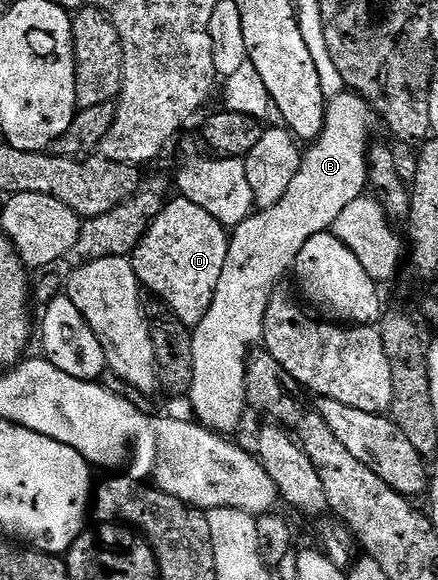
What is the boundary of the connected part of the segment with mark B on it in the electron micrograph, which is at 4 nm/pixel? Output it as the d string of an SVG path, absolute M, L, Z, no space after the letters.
M342 92L328 99L325 107L325 128L320 138L316 139L304 151L301 163L299 164L299 172L295 172L295 180L291 180L291 184L287 188L287 192L283 192L283 200L279 200L279 204L271 204L271 208L266 210L258 209L249 215L247 220L243 220L238 226L232 227L231 237L229 240L229 251L227 252L227 260L223 260L223 273L219 276L219 288L215 288L215 300L211 304L211 308L207 308L207 316L203 316L203 320L199 320L199 324L192 327L193 343L191 344L191 360L193 361L193 375L191 376L191 388L187 395L187 401L193 405L196 421L205 429L214 431L222 436L229 436L233 429L241 422L241 417L247 411L247 399L245 396L245 367L249 361L251 351L265 337L265 319L271 313L271 305L269 301L273 298L273 289L277 286L277 281L286 273L292 271L293 265L297 262L299 252L303 248L303 244L307 244L307 240L311 240L311 236L323 234L332 231L335 220L339 220L343 208L347 208L347 204L351 204L351 200L362 197L366 193L367 183L369 180L369 163L367 161L367 147L370 145L369 139L369 114L371 115L371 107L368 102L359 94L352 92Z

